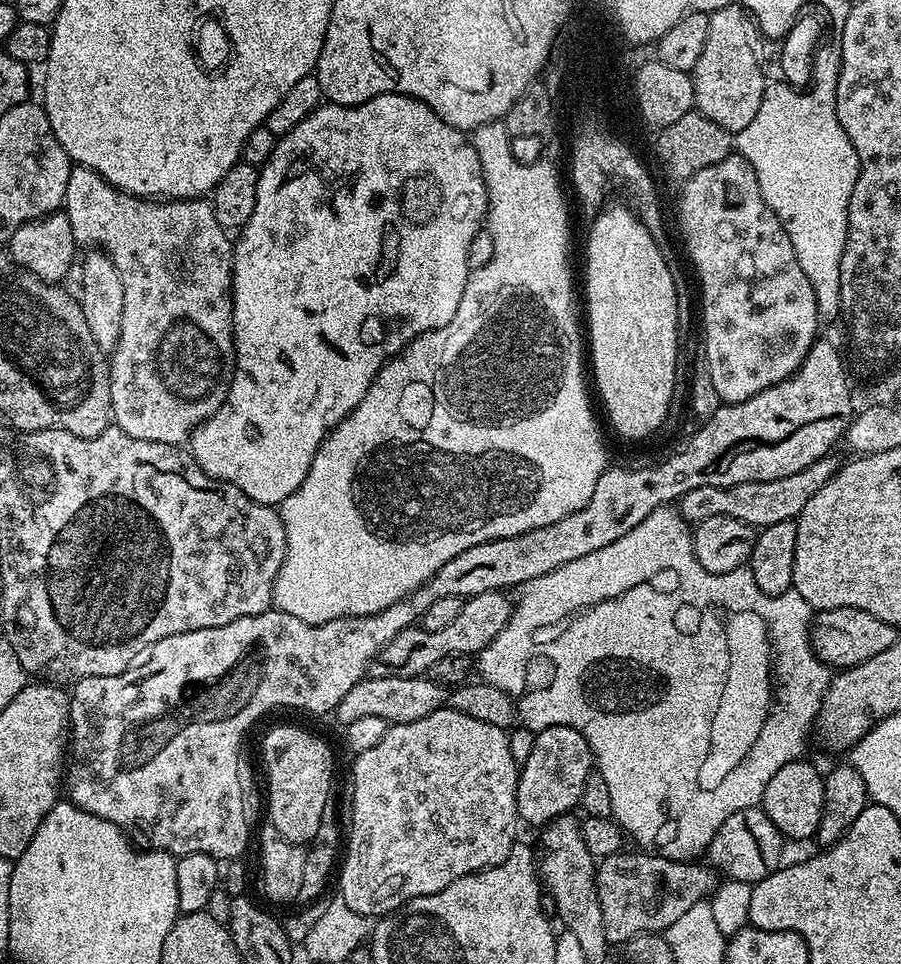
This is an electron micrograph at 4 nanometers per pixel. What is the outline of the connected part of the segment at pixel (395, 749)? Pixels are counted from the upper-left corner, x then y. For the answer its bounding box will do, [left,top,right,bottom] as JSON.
[338,706,520,918]

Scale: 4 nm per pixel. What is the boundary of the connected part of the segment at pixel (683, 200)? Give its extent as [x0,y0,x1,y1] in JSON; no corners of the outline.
[680,154,821,404]

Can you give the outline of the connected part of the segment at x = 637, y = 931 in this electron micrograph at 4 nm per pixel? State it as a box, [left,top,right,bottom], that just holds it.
[596,850,713,946]

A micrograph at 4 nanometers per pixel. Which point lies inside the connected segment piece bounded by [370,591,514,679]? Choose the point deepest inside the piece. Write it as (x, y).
(414, 652)

